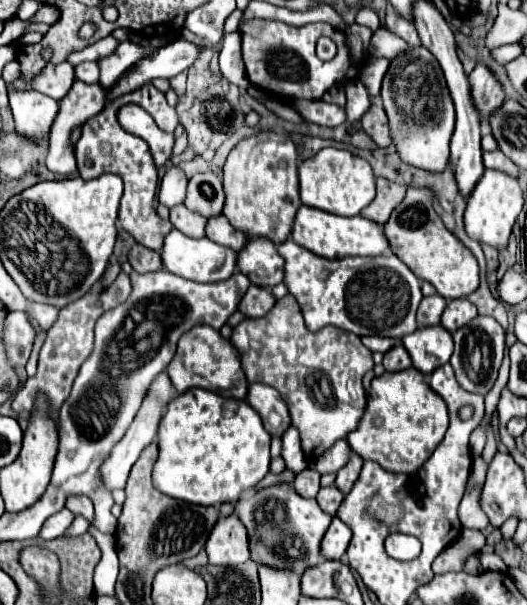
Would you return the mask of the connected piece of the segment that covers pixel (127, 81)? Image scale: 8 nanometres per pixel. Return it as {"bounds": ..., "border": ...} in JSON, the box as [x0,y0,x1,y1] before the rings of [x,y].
{"bounds":[108,40,200,102],"border":[[[172,40],[168,46],[160,48],[152,58],[144,58],[136,62],[136,70],[128,76],[122,76],[110,90],[108,102],[114,100],[120,94],[126,94],[130,90],[140,88],[148,80],[154,78],[172,78],[192,66],[192,62],[198,58],[200,48],[186,40]]]}

